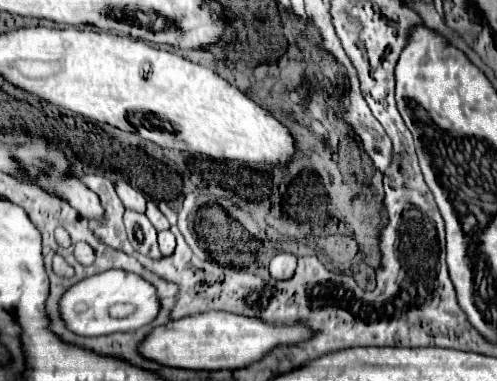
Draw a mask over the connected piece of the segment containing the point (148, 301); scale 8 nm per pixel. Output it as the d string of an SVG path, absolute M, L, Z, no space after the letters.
M110 269L68 287L68 291L60 297L58 307L66 329L82 337L98 337L116 331L134 331L142 325L152 323L158 315L160 303L156 297L156 289L148 281L134 273Z

